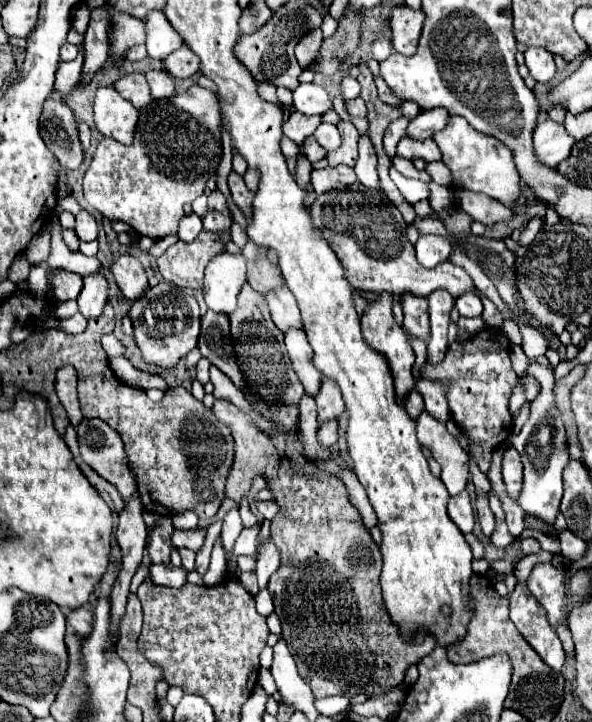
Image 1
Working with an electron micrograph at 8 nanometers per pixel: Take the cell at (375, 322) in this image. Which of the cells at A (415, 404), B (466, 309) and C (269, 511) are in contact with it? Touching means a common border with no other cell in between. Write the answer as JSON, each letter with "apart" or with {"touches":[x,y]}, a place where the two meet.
{"A":{"touches":[407,395]},"B":"apart","C":"apart"}

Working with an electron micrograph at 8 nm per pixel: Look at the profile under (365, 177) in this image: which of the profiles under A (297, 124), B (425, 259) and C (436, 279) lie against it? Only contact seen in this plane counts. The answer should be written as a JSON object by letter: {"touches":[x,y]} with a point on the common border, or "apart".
{"A":"apart","B":"apart","C":{"touches":[367,186]}}

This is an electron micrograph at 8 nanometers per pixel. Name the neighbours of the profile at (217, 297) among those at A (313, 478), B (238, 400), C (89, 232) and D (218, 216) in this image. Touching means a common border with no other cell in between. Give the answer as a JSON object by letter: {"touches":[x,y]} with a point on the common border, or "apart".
{"A":{"touches":[217,312]},"B":"apart","C":"apart","D":"apart"}

